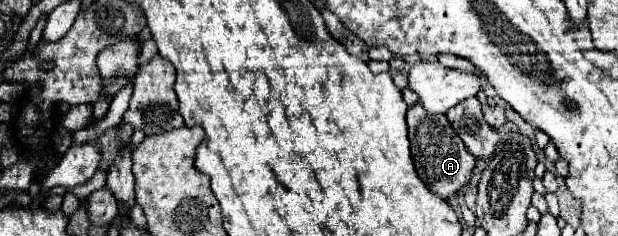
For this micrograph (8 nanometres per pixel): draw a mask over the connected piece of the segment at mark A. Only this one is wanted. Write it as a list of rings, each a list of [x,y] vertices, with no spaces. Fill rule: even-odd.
[[[415,103],[407,111],[407,125],[409,125],[409,141],[411,141],[411,157],[417,169],[417,175],[423,183],[441,199],[449,199],[461,187],[465,187],[475,169],[475,157],[465,149],[463,141],[451,127],[445,115],[431,115],[423,109],[423,105]]]

